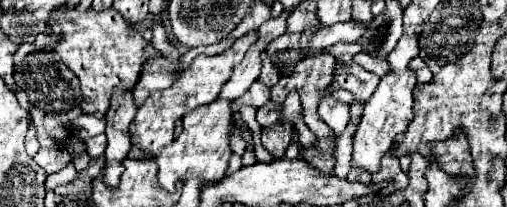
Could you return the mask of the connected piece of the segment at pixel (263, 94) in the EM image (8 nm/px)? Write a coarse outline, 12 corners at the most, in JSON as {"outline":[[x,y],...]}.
{"outline":[[259,81],[232,102],[232,124],[242,105],[259,108],[270,100],[271,88]]}

